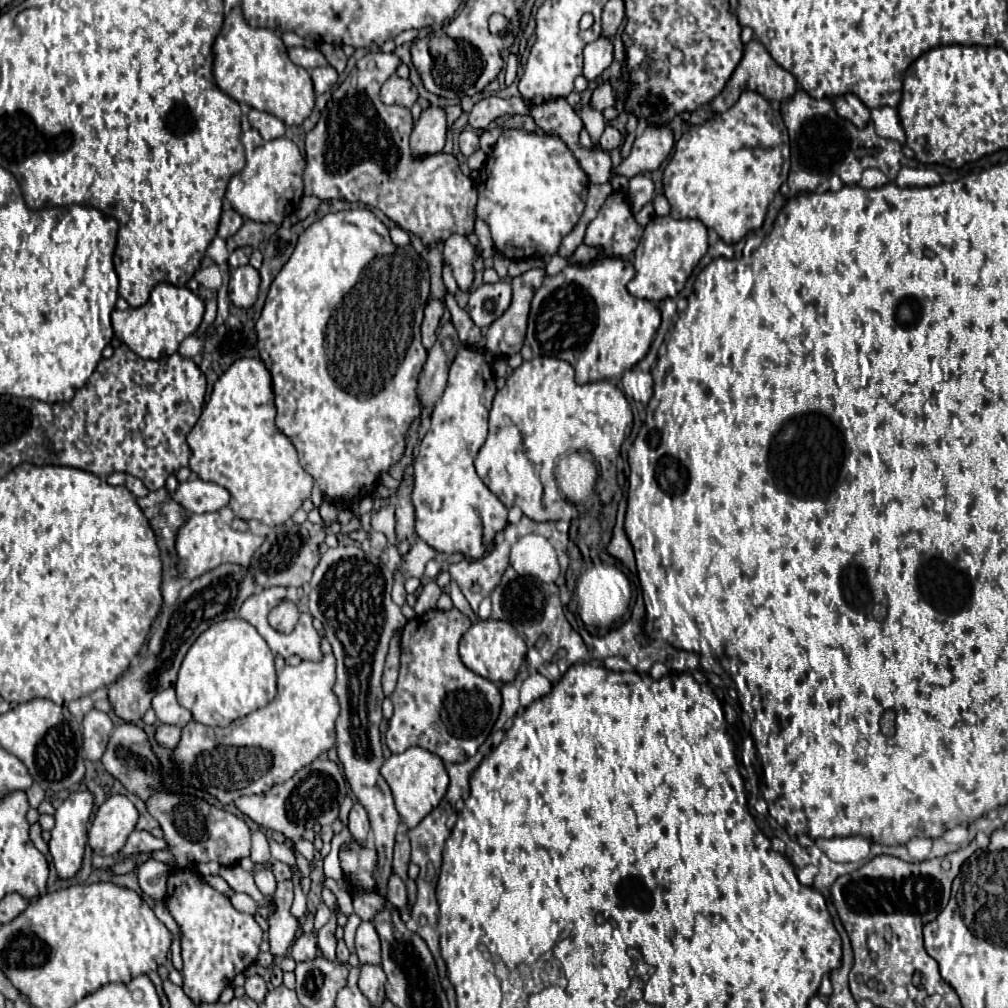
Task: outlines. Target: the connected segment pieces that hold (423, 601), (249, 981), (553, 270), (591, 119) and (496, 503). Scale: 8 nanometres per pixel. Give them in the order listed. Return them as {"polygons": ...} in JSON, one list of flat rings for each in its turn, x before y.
{"polygons":[[[429,581,429,583,423,587,423,591,421,591,421,595,419,595,419,599,417,599,417,605,413,607,415,613,417,613,417,615,423,615,425,611,435,609,435,607,437,607,437,599,439,599,441,593,443,593,441,587,439,587,435,581]],[[251,975,251,977,247,977,247,979,245,979,245,993,247,993,253,1001,261,1003,261,1001,265,999,265,995,267,995,267,987,265,987,263,977,261,977,261,975]],[[553,255,547,263,547,275,557,275,557,271,563,271,567,267,567,257,561,257,561,255]],[[585,103,585,105,581,107,581,119,583,119,585,129,587,129,589,135,591,135,593,145,599,147,599,137,601,137,603,129,605,129,605,119,603,119,603,115,601,115,599,111,591,109,589,103]],[[463,345,449,369,447,387,433,409,431,427,425,433,419,455,413,463,415,467,415,489,413,489,413,505,415,505,415,533,435,551,443,553,461,553,471,559,479,559,485,555,495,535,507,525,507,507,489,491,489,487,479,479,473,465,473,455,487,439,487,417,497,393,493,369,483,353]]]}

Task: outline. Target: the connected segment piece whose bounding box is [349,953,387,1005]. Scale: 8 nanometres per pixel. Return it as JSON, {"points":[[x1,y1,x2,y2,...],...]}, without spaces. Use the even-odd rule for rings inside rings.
{"points":[[351,953,351,957,349,957,349,965,355,965,361,969,359,987,367,995,367,999,373,1005,381,1005,385,999,385,981,387,981,381,965,361,965,355,953]]}

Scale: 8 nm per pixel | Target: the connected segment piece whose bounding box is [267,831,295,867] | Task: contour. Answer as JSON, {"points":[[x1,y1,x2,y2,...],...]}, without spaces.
{"points":[[267,831,267,841,269,841,269,849,271,849,271,857,273,857,273,859,283,861,283,863,287,863,289,867,295,867,295,857,293,857,291,849,285,847,283,843,277,843,277,841,273,839,273,833,271,833,271,831]]}

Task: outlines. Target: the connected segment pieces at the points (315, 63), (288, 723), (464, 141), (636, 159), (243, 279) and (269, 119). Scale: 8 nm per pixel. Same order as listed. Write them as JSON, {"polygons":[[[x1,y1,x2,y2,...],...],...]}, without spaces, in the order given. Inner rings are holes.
{"polygons":[[[289,47,287,53,289,53,289,59,291,59,295,65,305,67,305,69,315,69,315,67,323,67,323,65,327,65,325,57,323,57,321,51,317,51,317,49]],[[323,653,323,659,321,659,321,661,301,661,297,667,285,665,285,669,277,675,277,697,275,697,269,705,265,705,265,707,261,707,261,709,249,713,247,717,241,717,241,719,233,721,231,725,227,725,227,727,223,727,223,729,221,729,221,727,205,727,205,725,195,723,195,721,187,723,187,725,183,727,183,737,181,737,181,741,179,741,179,745,175,747,175,751,173,751,173,761,181,767,181,777,183,777,183,781,193,779,193,787,199,787,199,789,211,793,211,795,217,797,221,803,233,803,233,801,239,799,241,795,265,793,265,791,269,791,273,785,287,781,287,779,293,777,301,767,309,765,313,759,317,759,321,753,329,751,329,749,335,745,335,719,337,719,337,715,339,715,339,701,337,701,337,695,333,693,333,685,335,685,335,657,333,657,333,653]],[[461,131,459,135,459,149,465,157,469,157,475,149,479,149,479,133,477,131]],[[647,127,635,137,629,157,615,169,615,173,631,179,633,175,651,173,667,159,673,147,673,133,669,127]],[[251,265,239,267,229,279,229,297,235,307,251,307,259,293,259,273]],[[251,109,247,117,249,117,251,127,255,127,255,129,261,133,261,137,263,137,265,141,277,139,277,137,281,137,281,135,285,133,285,125,283,125,277,117,273,117,273,115,269,115,269,113]]]}

